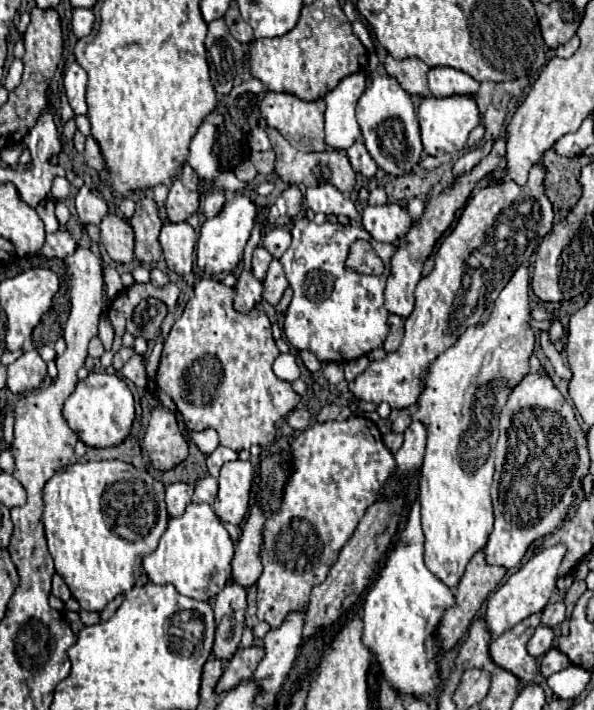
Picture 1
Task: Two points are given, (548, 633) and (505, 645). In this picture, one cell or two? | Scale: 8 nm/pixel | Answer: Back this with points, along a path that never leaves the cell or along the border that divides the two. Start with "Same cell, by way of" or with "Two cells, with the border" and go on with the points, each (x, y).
Two cells, with the border (538, 660), (528, 654), (527, 643), (536, 631), (536, 628), (541, 625)

